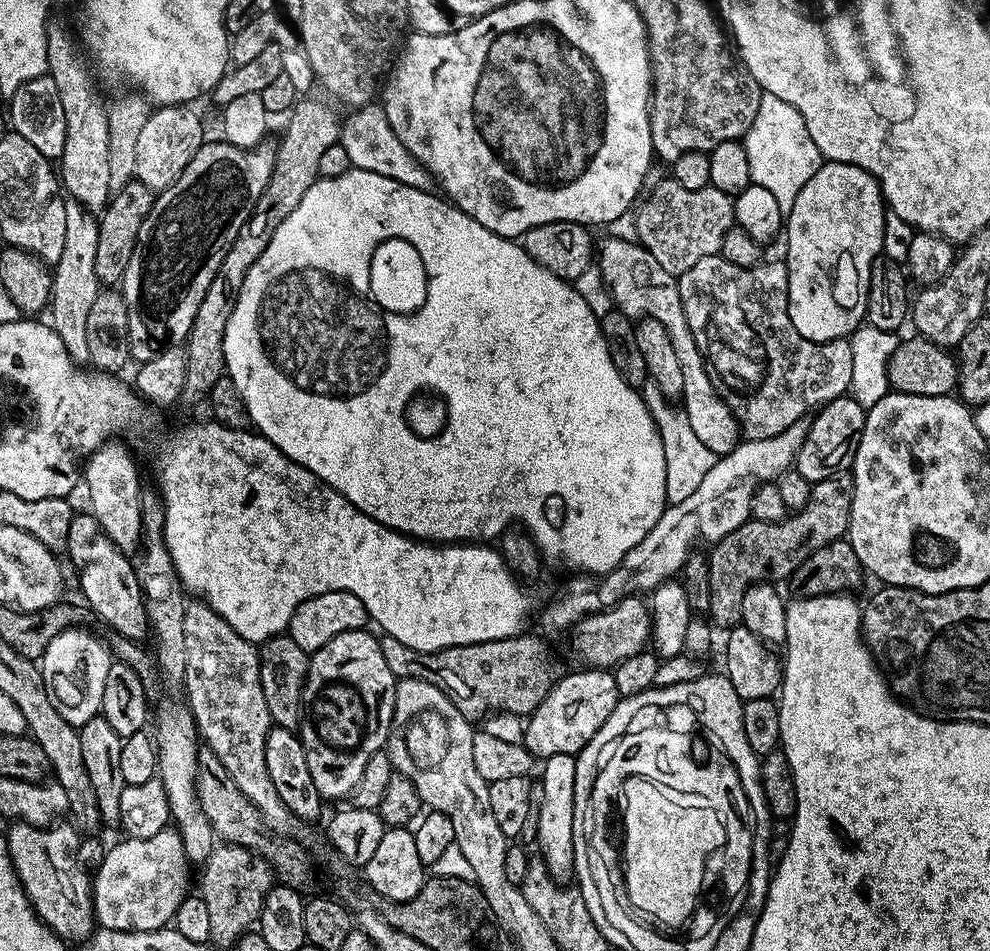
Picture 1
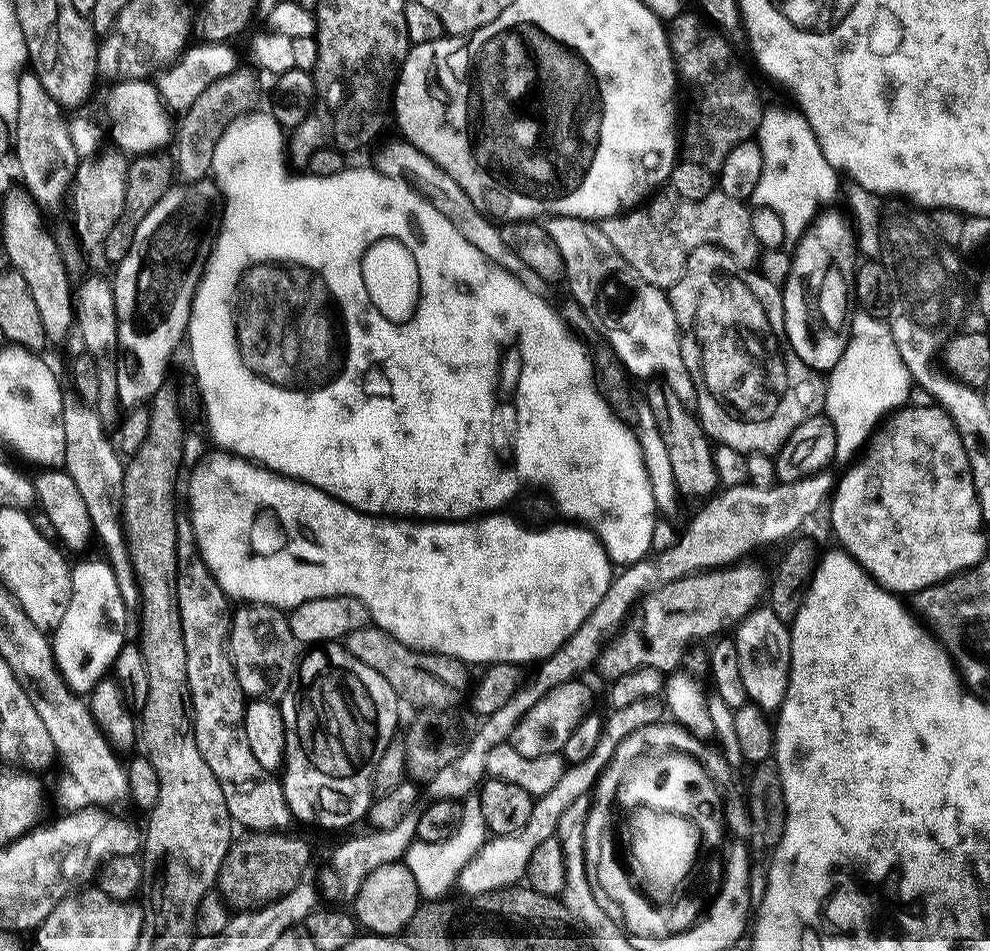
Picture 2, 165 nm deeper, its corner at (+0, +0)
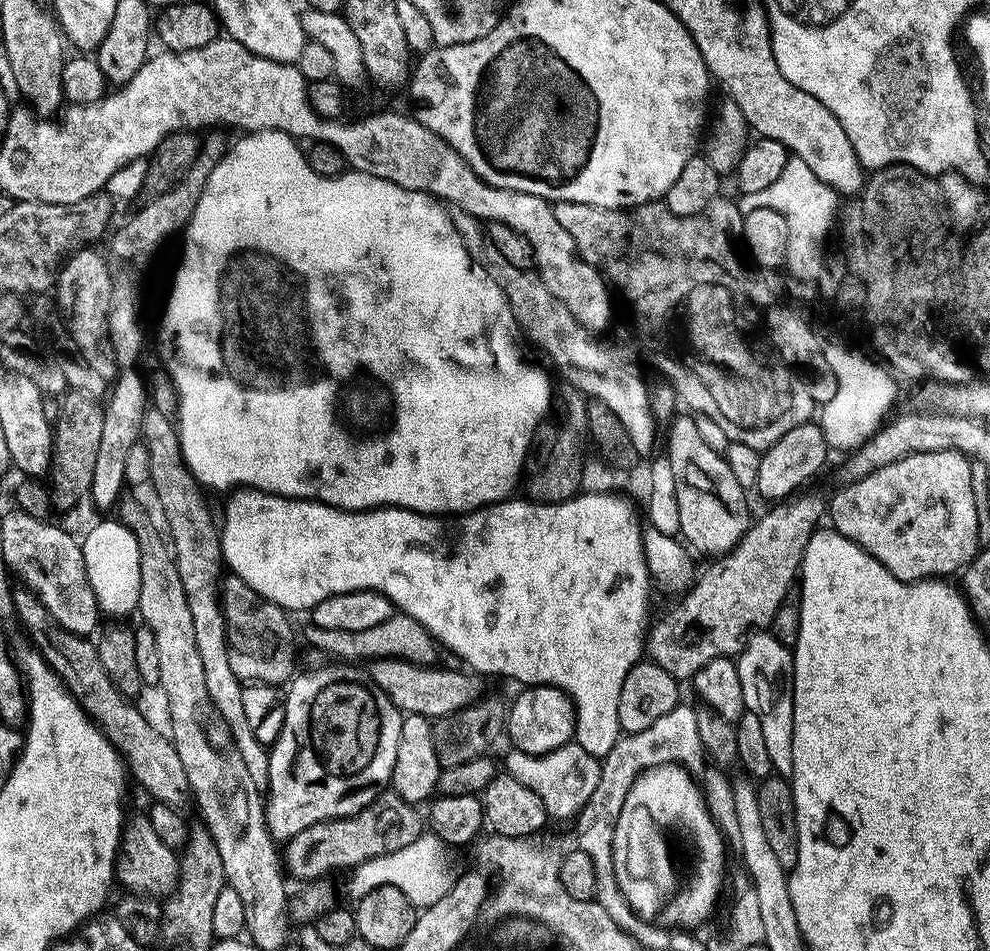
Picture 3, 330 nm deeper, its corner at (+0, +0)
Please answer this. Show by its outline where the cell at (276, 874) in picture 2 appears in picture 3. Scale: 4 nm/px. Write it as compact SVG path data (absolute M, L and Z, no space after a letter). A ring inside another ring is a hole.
M391 790L381 791L362 810L352 816L340 816L337 820L323 820L314 826L306 826L294 838L287 841L282 848L282 864L287 875L304 882L316 882L327 872L340 872L357 868L370 858L378 858L382 854L394 854L394 850L402 850L402 846L410 846L422 835L422 816L417 805L403 800Z

